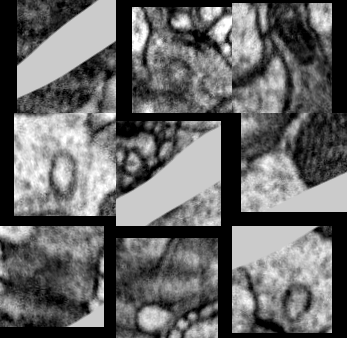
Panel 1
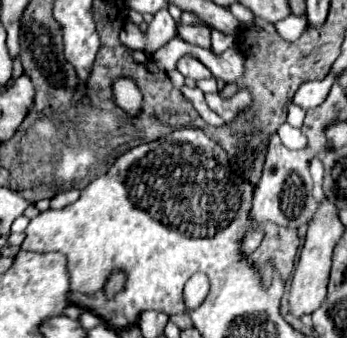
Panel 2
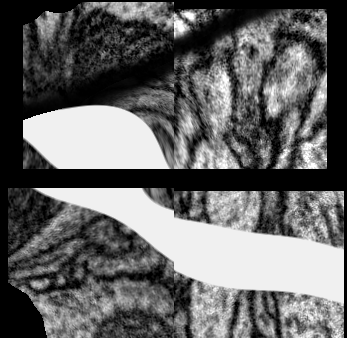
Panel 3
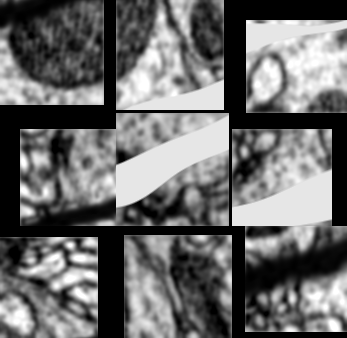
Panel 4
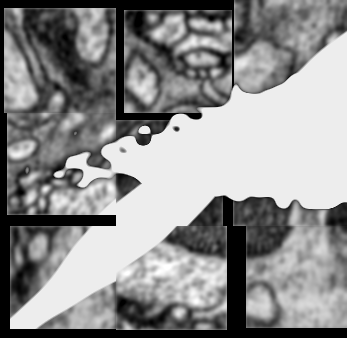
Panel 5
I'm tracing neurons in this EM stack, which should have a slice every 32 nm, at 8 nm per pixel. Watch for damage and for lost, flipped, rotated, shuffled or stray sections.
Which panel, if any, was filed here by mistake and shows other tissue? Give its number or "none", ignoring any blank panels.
3

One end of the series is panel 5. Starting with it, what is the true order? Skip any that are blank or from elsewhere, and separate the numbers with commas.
5, 4, 2, 1

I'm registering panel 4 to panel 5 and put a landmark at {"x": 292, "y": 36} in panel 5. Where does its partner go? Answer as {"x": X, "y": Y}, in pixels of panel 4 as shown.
{"x": 94, "y": 197}

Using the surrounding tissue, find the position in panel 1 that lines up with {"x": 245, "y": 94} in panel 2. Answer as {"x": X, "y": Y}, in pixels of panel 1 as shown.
{"x": 34, "y": 255}

